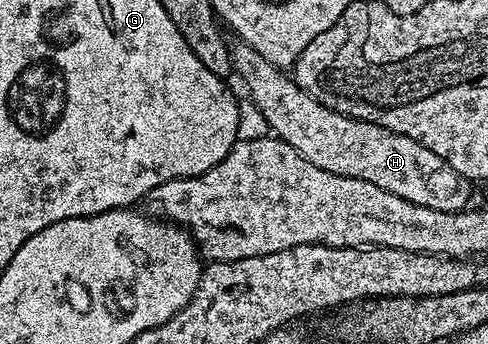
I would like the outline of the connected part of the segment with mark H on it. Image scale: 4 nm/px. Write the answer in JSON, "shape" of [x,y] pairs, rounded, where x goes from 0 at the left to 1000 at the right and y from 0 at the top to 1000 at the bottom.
{"shape":[[[482,128],[471,145],[471,183],[477,209],[496,221],[496,235],[512,267],[506,270],[510,291],[520,297],[547,349],[551,384],[598,424],[613,451],[631,462],[631,474],[641,474],[664,497],[680,497],[680,509],[727,515],[746,520],[754,532],[770,532],[770,544],[787,544],[787,555],[820,567],[820,578],[836,578],[836,590],[852,590],[861,602],[912,619],[943,619],[965,593],[961,590],[965,529],[934,497],[926,497],[920,474],[902,462],[893,439],[877,439],[877,427],[852,416],[852,404],[836,404],[836,392],[805,387],[770,358],[732,352],[727,340],[709,340],[703,328],[664,311],[654,294],[639,288],[639,276],[623,267],[592,209],[559,192],[508,131]]]}

